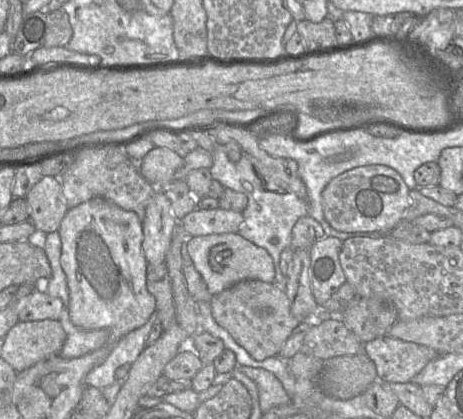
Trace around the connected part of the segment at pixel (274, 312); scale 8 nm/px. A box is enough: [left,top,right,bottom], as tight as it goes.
[210,280,300,360]

